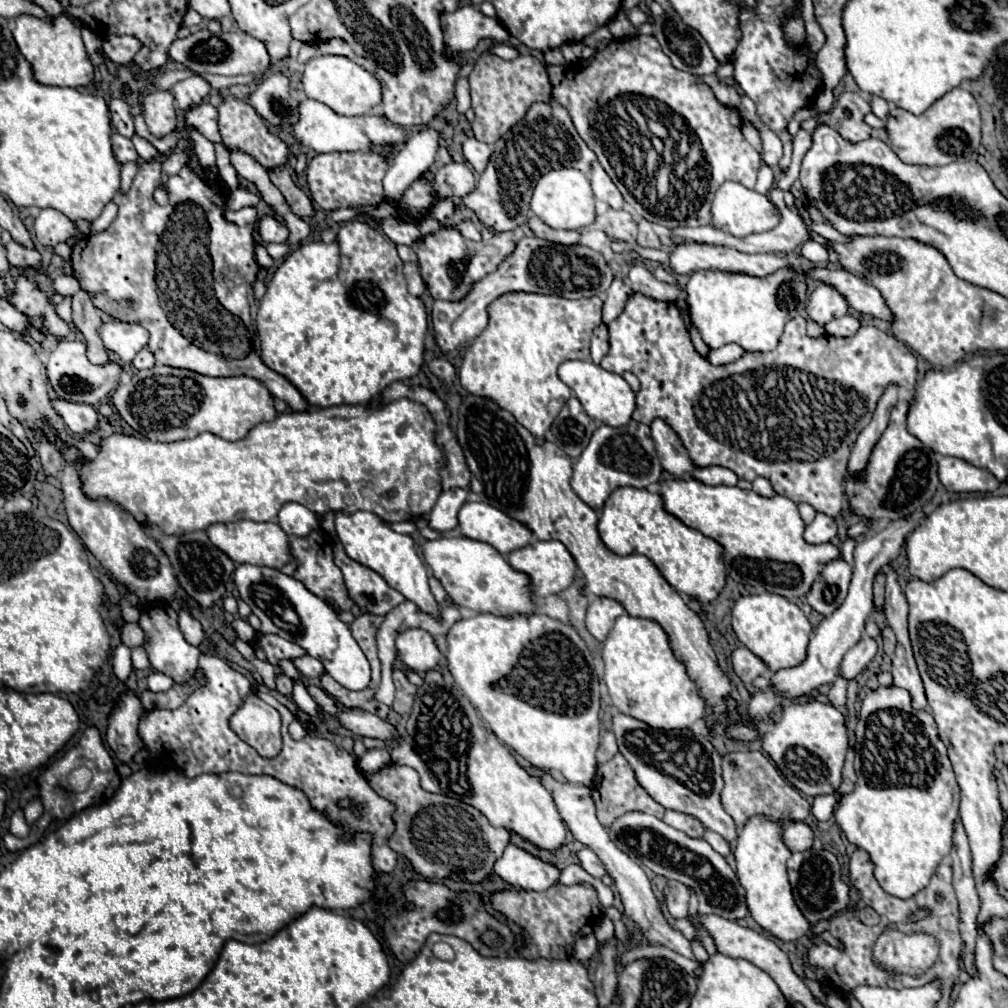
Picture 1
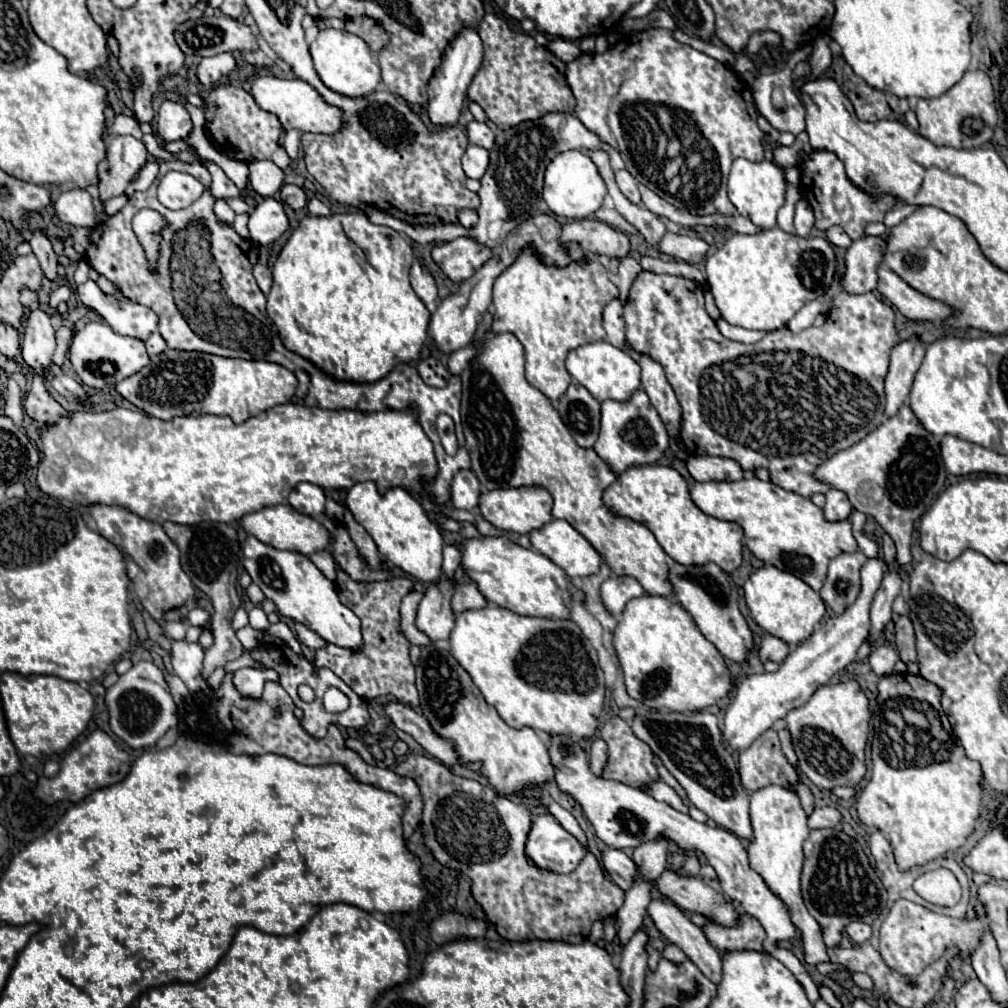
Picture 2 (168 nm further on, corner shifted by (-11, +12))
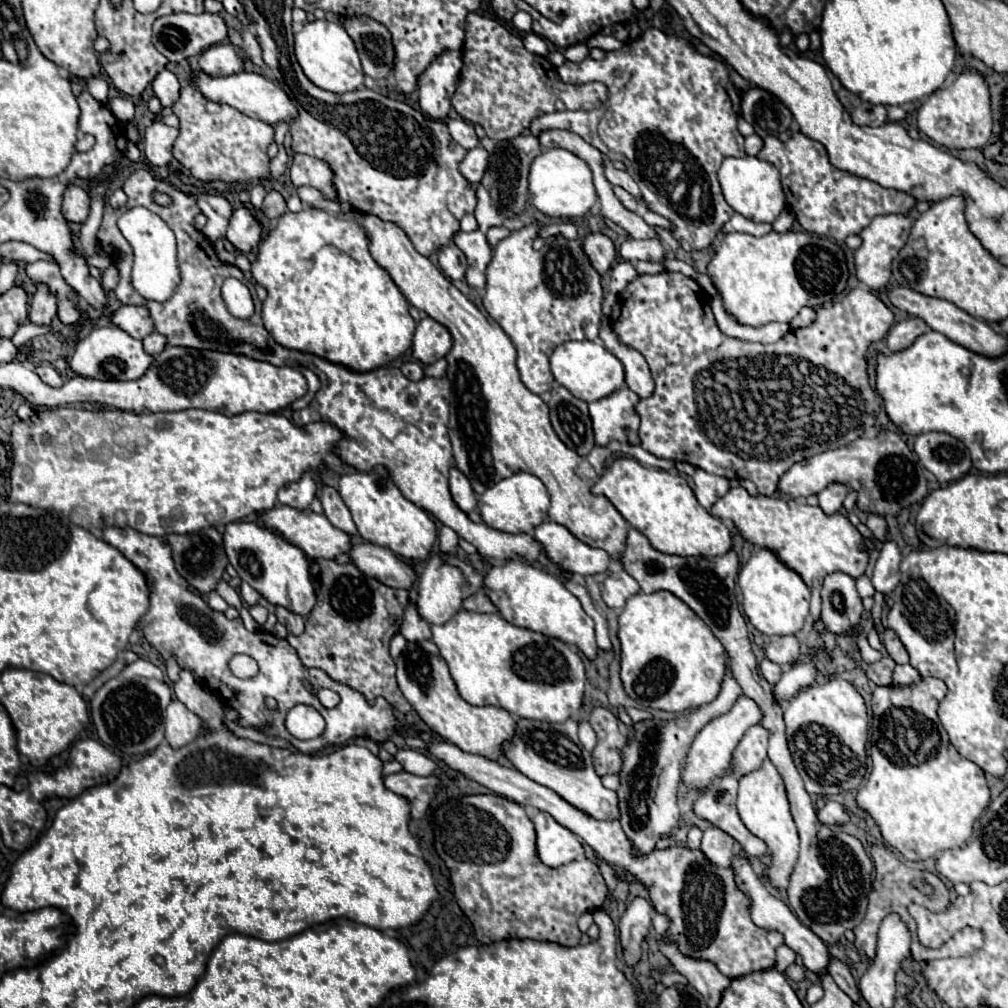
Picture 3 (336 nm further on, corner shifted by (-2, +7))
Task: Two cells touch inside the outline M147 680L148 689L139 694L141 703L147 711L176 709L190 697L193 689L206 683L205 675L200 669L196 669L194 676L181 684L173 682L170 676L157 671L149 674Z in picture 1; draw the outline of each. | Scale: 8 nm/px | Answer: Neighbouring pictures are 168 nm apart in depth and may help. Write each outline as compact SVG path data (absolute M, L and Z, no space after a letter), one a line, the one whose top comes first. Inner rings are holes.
M196 669L194 676L187 682L175 683L166 692L152 692L147 689L142 694L139 694L139 698L147 711L154 711L154 709L176 709L190 697L193 689L197 689L199 685L205 685L205 683L206 679L203 671Z
M157 671L149 674L147 680L147 688L152 692L166 692L175 684L170 676Z

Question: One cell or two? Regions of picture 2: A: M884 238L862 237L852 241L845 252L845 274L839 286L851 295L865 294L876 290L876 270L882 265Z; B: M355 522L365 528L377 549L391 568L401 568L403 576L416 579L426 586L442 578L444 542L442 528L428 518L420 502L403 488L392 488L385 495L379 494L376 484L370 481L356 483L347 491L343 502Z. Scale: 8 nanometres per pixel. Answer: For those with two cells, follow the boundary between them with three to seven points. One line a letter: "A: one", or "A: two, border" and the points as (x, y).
A: one
B: one

